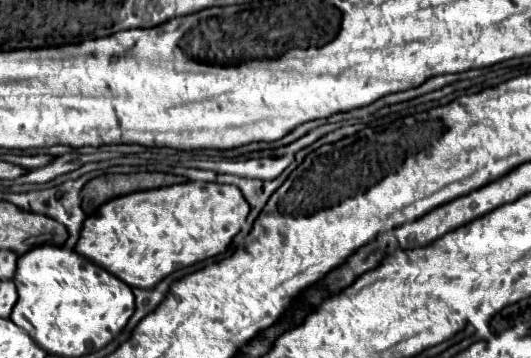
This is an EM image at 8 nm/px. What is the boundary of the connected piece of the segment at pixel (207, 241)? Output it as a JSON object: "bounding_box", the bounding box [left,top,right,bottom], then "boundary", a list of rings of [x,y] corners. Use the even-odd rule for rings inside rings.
{"bounding_box":[74,181,250,289],"boundary":[[[188,181],[180,185],[158,187],[150,191],[130,193],[124,197],[114,197],[112,201],[100,205],[100,209],[96,209],[96,213],[92,213],[84,221],[80,231],[80,241],[76,243],[74,249],[76,253],[90,259],[98,267],[112,271],[112,275],[116,275],[130,287],[152,289],[170,273],[224,253],[230,241],[234,239],[234,235],[240,233],[248,213],[250,213],[250,205],[246,203],[242,191],[236,185]]]}

